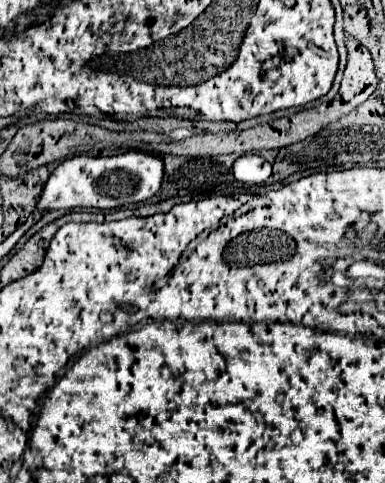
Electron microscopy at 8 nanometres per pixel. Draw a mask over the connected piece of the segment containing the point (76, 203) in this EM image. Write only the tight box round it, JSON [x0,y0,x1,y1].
[36,151,164,211]

